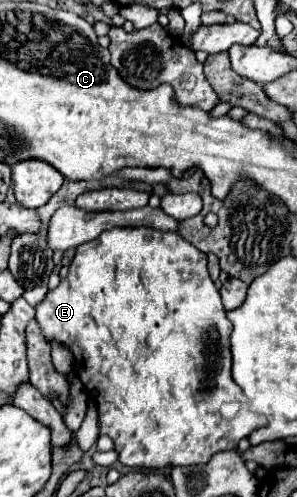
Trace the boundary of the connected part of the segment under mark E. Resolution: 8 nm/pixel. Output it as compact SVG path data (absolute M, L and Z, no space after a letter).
M124 226L124 228L110 228L108 232L102 232L96 240L90 244L84 244L82 248L76 248L76 254L70 262L66 282L60 282L58 288L48 292L48 286L35 286L25 290L23 297L33 307L36 306L36 320L42 328L42 334L46 340L58 340L66 348L70 348L74 356L74 372L82 380L88 394L96 400L98 416L100 416L100 434L110 436L114 440L114 448L120 454L118 460L130 468L164 468L164 466L190 466L190 464L206 464L216 452L222 450L234 450L238 442L248 436L254 428L260 428L266 424L266 418L262 414L250 412L246 406L242 406L236 416L224 418L220 408L230 402L246 402L242 396L242 390L232 380L232 352L230 352L230 332L232 324L226 318L226 310L222 306L220 294L208 274L206 268L206 254L194 248L190 242L186 242L180 234L166 234L154 228L146 226Z

